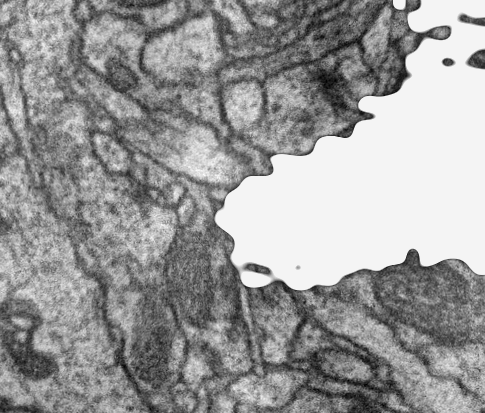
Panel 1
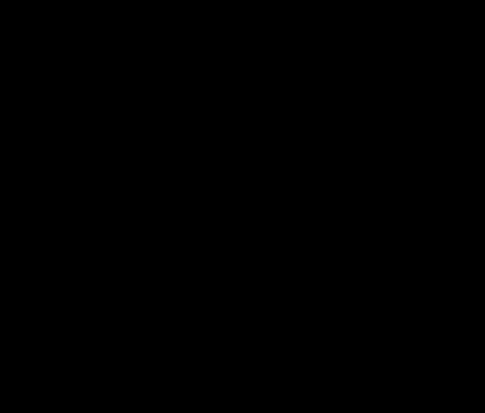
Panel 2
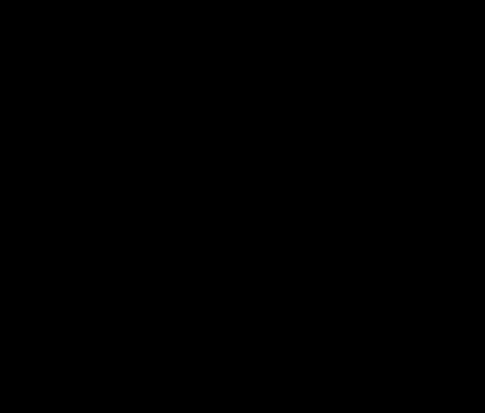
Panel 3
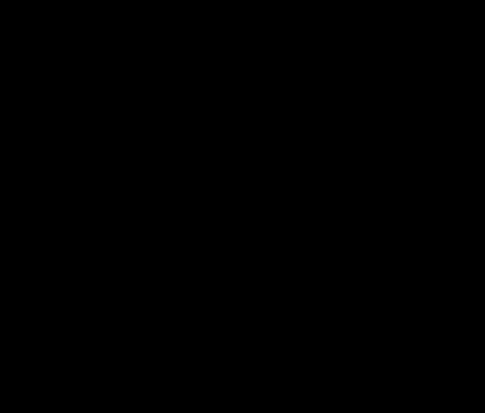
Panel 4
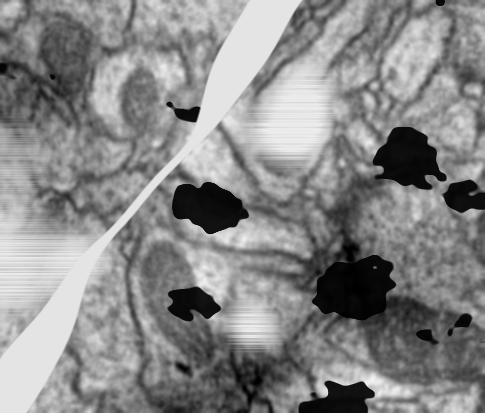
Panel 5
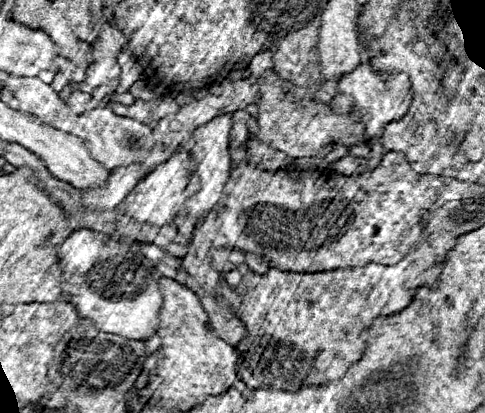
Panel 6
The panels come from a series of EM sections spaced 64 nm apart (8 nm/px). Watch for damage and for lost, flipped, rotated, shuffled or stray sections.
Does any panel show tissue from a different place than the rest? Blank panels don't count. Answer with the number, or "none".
none

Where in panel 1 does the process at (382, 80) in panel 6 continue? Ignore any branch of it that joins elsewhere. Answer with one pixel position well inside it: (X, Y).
(275, 320)

